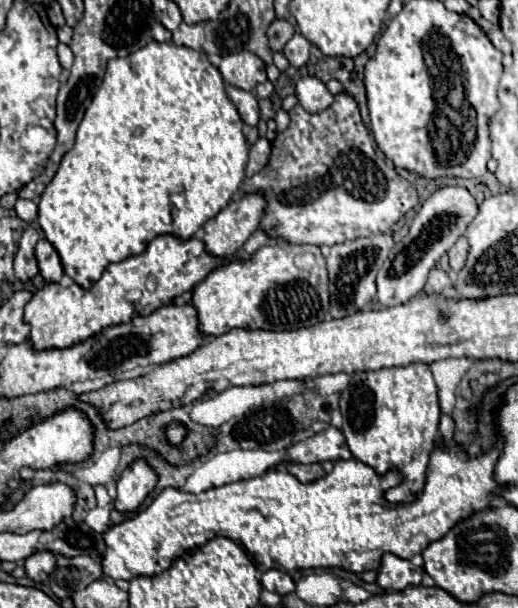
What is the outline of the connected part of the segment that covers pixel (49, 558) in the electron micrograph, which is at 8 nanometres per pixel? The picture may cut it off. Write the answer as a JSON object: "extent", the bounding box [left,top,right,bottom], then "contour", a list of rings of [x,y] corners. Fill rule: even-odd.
{"extent":[25,552,55,582],"contour":[[[35,552],[25,560],[25,572],[35,582],[45,582],[55,568],[55,554],[53,552]]]}

